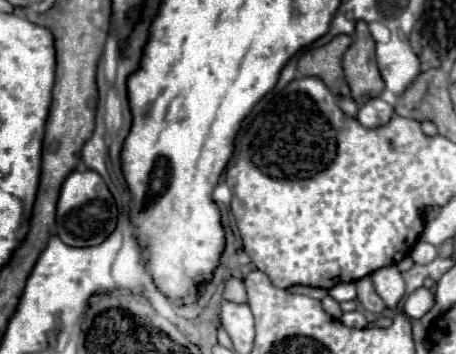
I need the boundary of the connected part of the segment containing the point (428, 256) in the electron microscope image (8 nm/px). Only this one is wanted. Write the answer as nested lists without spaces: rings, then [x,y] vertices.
[[[417,243],[413,253],[411,253],[411,257],[415,259],[415,263],[427,265],[427,263],[431,263],[437,257],[437,247],[429,245],[429,243]]]

